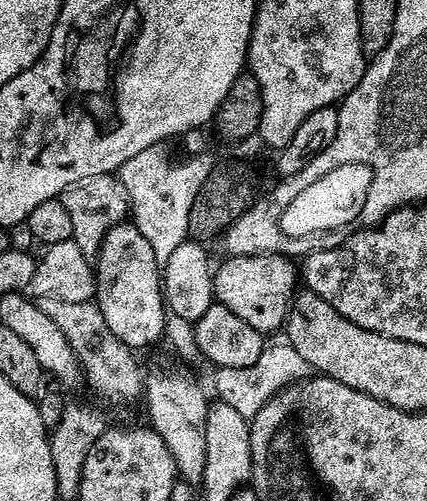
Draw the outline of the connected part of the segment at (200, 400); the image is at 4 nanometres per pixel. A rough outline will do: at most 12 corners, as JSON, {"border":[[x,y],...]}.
{"border":[[184,373],[147,378],[150,427],[185,482],[204,480],[210,397]]}

